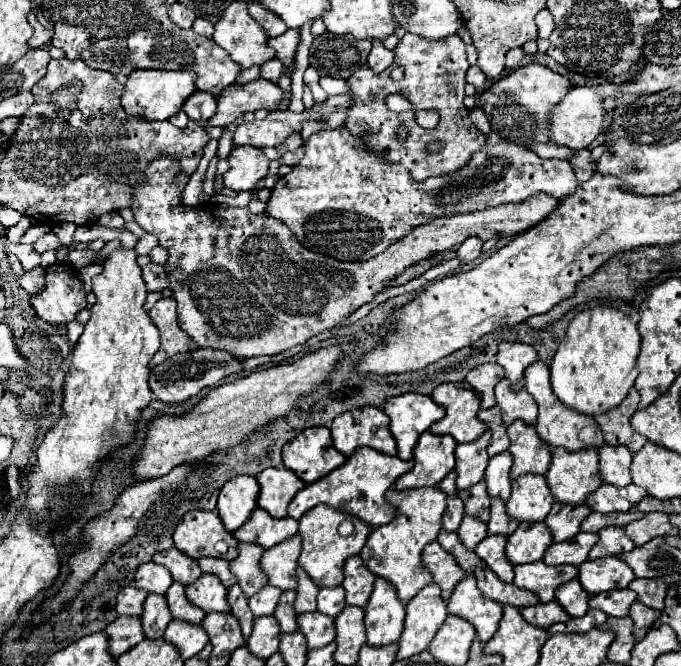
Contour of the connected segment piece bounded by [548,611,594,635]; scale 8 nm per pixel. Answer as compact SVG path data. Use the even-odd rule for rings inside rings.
M588 611L584 617L578 617L578 619L570 619L570 621L566 621L566 623L554 623L550 629L548 629L548 633L552 635L552 633L586 633L586 631L590 631L590 629L594 629L594 615Z

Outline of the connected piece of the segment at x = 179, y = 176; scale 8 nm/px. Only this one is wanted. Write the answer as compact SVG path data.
M168 155L154 159L134 187L132 213L136 223L144 231L154 233L160 247L168 251L166 273L170 279L172 297L178 303L180 329L186 331L200 347L222 349L240 359L274 355L290 347L304 345L312 335L332 329L348 315L352 315L358 307L372 301L376 293L386 289L386 283L390 279L400 275L400 271L408 269L412 263L418 263L428 255L450 251L474 235L482 241L492 237L500 239L508 235L518 235L546 219L558 207L558 199L552 199L550 195L532 195L532 199L526 199L524 203L520 203L520 207L504 205L492 207L488 211L476 211L476 215L452 215L448 219L434 219L432 223L428 223L428 227L416 227L416 231L406 235L400 243L392 243L392 247L372 257L370 261L344 263L304 249L288 231L288 227L284 227L284 223L266 213L254 215L248 207L186 207L182 203L182 191L188 181L190 177L180 169L178 159Z

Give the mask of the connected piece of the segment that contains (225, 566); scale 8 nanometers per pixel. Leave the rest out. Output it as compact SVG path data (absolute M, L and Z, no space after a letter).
M202 557L202 559L198 559L198 563L200 563L200 567L202 567L204 573L218 575L220 581L224 583L224 587L232 587L232 585L238 583L236 577L230 571L230 563L228 561L224 561L220 557Z

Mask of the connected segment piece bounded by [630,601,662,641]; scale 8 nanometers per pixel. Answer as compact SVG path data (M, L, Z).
M636 601L630 607L630 617L634 619L634 637L636 641L642 641L646 637L646 633L650 631L650 627L654 625L654 621L662 615L662 611L656 611L650 607L646 607L644 603Z

